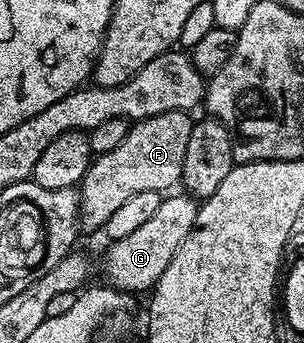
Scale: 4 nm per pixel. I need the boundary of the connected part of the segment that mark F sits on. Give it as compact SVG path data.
M172 109L163 115L148 117L142 121L132 122L127 131L127 139L115 147L115 151L107 151L94 156L89 164L89 170L83 175L79 186L79 225L82 230L104 230L107 219L117 210L128 197L139 195L142 191L169 191L180 182L183 171L183 159L187 155L187 143L191 139L191 131L195 124L194 118L188 112Z

